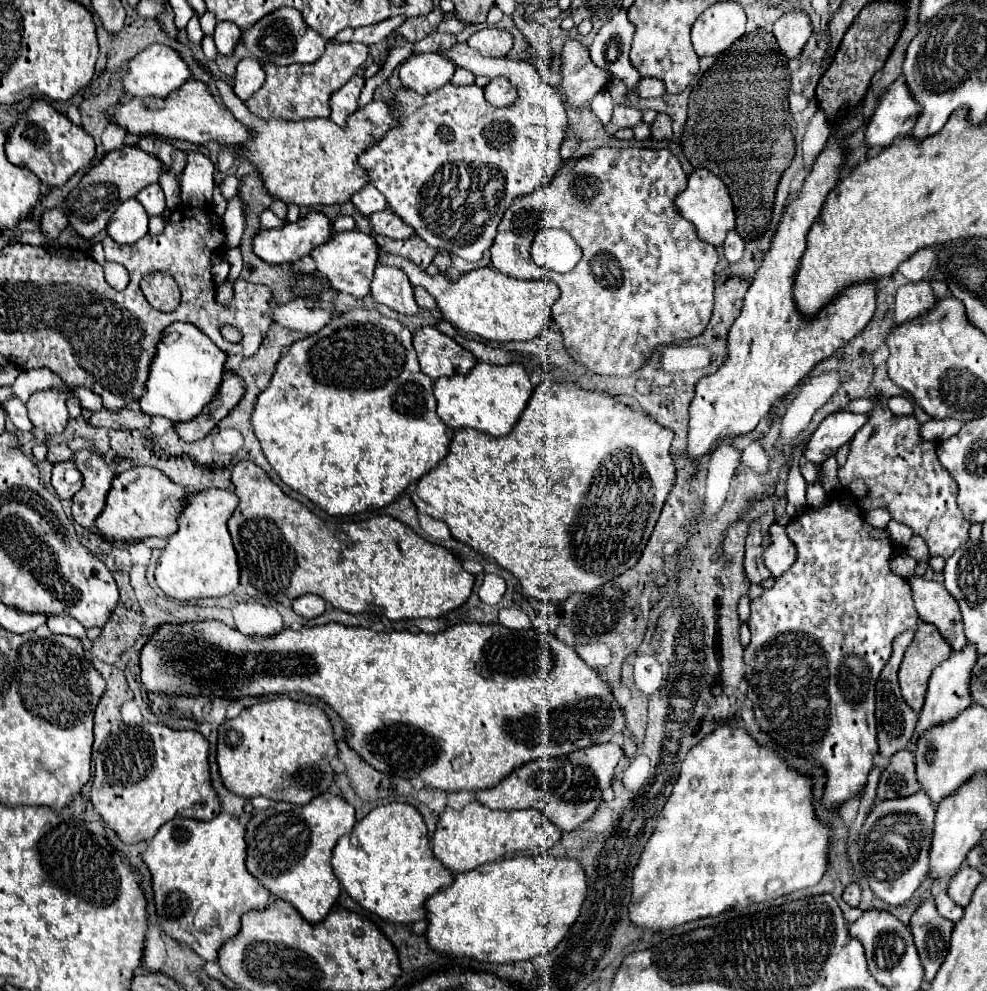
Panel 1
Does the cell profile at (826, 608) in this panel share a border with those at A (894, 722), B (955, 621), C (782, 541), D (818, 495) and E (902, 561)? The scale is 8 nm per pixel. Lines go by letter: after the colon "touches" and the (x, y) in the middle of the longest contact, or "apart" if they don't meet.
A: touches (875, 687)
B: touches (912, 599)
C: touches (795, 550)
D: touches (821, 505)
E: touches (894, 571)

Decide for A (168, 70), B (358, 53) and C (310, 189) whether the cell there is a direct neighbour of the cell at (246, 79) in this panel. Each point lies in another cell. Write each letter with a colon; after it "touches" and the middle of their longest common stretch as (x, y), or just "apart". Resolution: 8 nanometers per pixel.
A: apart
B: touches (261, 85)
C: touches (235, 93)

